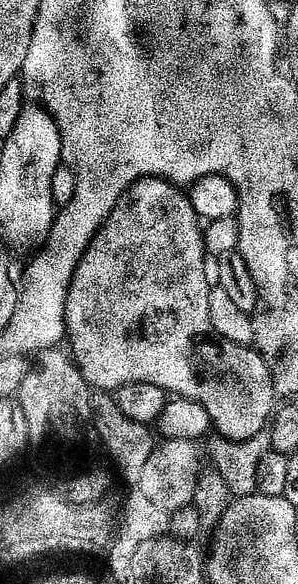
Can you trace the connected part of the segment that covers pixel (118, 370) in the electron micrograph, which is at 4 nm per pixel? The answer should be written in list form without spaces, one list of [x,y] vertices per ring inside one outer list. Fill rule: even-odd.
[[[140,179],[133,184],[93,238],[73,275],[65,310],[67,343],[73,346],[71,355],[81,370],[81,376],[90,388],[98,392],[117,393],[120,387],[129,387],[132,383],[146,383],[149,389],[157,388],[157,359],[113,359],[117,347],[109,347],[109,343],[113,343],[117,335],[125,335],[129,323],[141,319],[137,311],[145,311],[145,303],[157,299],[157,287],[189,287],[189,279],[201,279],[207,270],[202,220],[198,219],[188,198],[184,194],[177,195],[177,191],[176,186],[159,185],[156,179]],[[125,303],[129,303],[129,323],[125,323]]]

